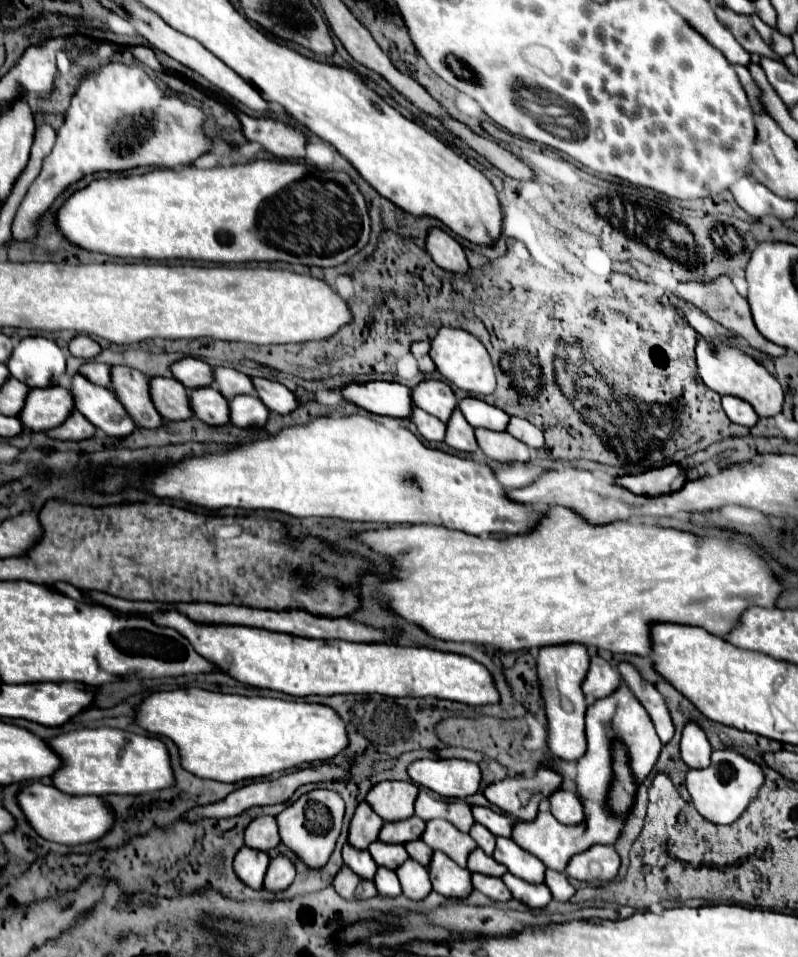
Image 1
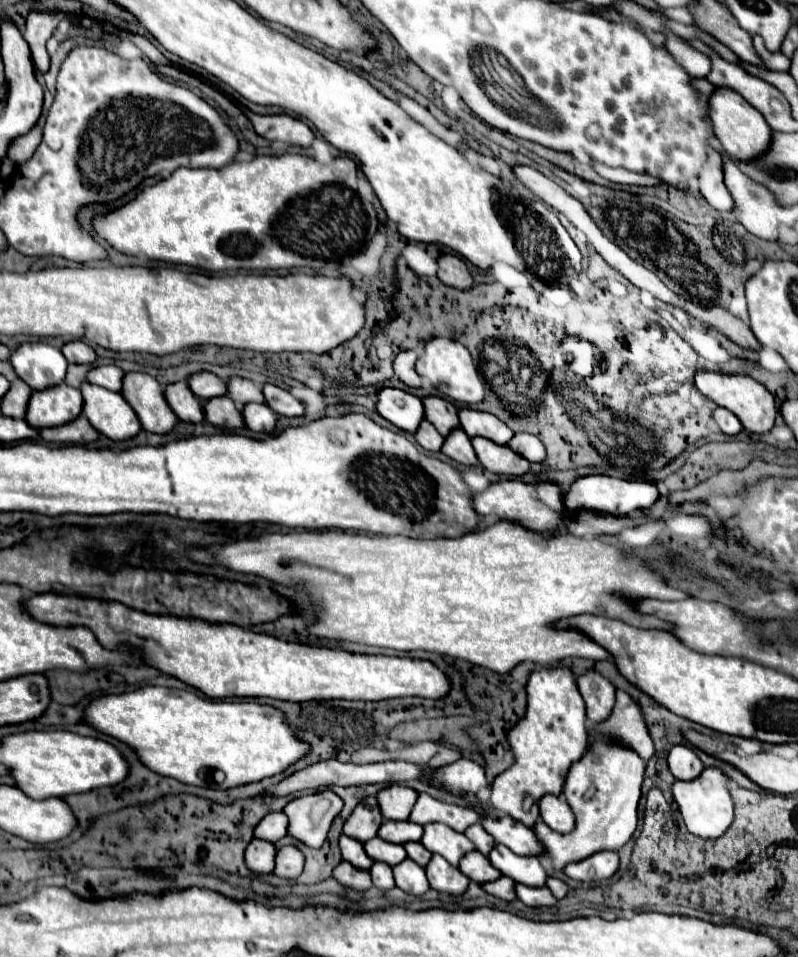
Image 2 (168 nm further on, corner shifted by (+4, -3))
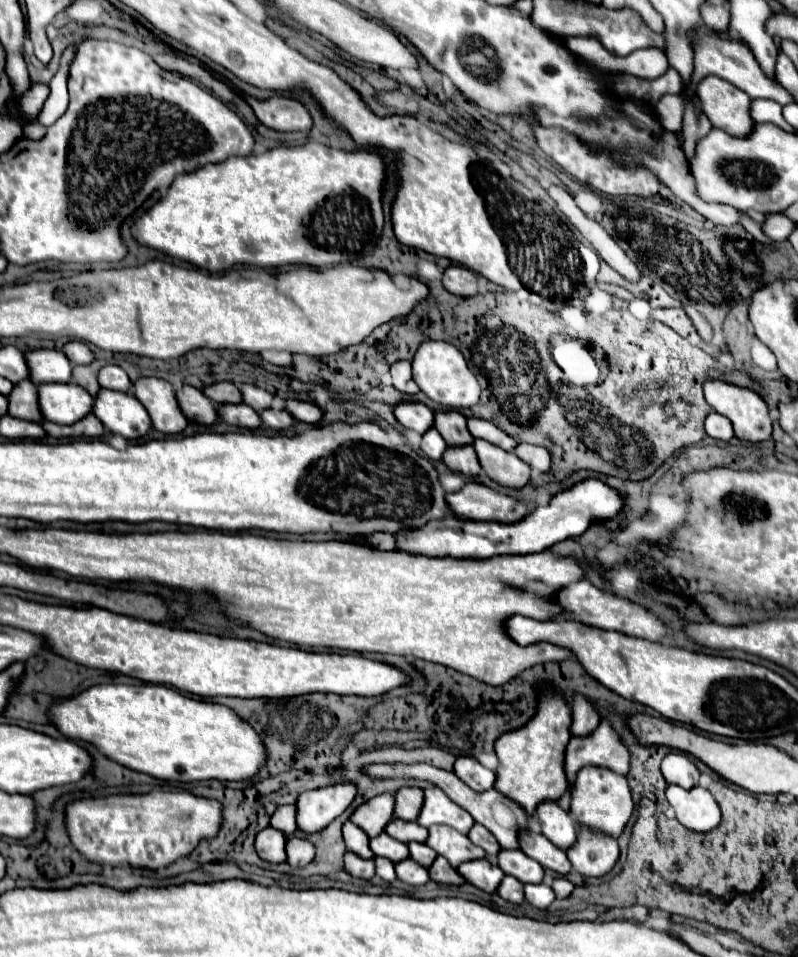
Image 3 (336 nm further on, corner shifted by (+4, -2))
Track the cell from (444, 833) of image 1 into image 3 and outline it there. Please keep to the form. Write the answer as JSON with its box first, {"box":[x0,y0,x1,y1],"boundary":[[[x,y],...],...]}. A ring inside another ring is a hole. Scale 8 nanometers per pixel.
{"box":[426,826,486,868],"boundary":[[[430,826],[430,836],[426,844],[436,850],[440,856],[444,856],[454,868],[458,868],[462,862],[486,858],[486,852],[472,844],[468,836],[460,834],[458,830],[450,826]]]}

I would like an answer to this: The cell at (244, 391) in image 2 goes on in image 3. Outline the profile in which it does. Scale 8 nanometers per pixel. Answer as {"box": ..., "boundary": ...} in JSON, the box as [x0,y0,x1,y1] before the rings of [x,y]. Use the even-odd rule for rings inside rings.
{"box":[242,386,272,412],"boundary":[[[242,386],[242,396],[244,396],[244,404],[252,406],[256,412],[262,412],[266,408],[270,408],[272,404],[272,394],[268,394],[266,390],[262,388],[256,388],[256,386]]]}

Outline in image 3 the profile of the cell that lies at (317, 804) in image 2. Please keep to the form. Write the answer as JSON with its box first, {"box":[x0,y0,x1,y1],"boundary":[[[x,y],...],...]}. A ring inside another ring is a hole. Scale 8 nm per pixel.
{"box":[298,782,356,832],"boundary":[[[340,782],[324,788],[304,792],[298,806],[298,828],[306,832],[318,832],[338,818],[354,800],[356,786],[352,782]]]}

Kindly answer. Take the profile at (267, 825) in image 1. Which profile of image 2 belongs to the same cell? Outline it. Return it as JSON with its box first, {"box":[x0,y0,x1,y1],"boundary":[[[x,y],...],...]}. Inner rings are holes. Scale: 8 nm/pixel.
{"box":[254,813,288,843],"boundary":[[[270,813],[258,823],[258,827],[254,829],[254,837],[276,843],[286,835],[286,823],[288,819],[284,813]]]}

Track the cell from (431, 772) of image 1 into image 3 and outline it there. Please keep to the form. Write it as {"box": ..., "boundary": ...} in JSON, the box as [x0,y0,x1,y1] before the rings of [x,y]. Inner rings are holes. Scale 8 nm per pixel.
{"box":[454,756,496,792],"boundary":[[[458,756],[456,764],[454,764],[454,772],[474,792],[486,792],[486,790],[494,788],[494,782],[496,782],[496,774],[492,770],[484,768],[472,756]]]}

